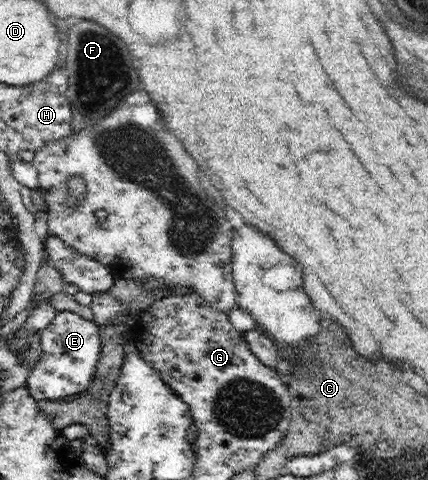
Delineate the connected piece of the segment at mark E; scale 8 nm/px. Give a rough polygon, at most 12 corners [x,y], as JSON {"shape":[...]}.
{"shape":[[59,311],[25,385],[36,402],[89,389],[100,328]]}

